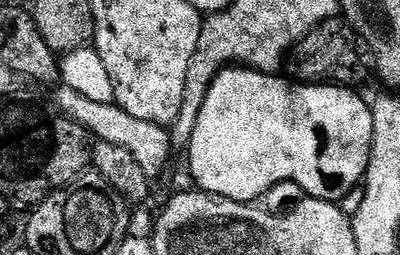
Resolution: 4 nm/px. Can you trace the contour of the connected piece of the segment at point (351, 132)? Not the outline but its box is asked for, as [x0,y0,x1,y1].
[186,66,372,202]

